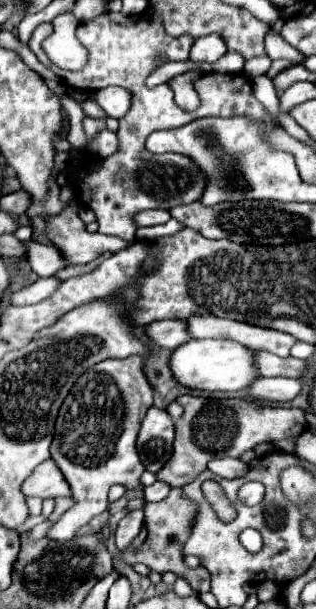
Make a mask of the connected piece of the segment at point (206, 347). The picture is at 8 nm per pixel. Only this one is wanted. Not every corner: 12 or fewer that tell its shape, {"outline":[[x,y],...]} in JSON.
{"outline":[[191,339],[169,357],[179,385],[233,393],[257,379],[253,351]]}

